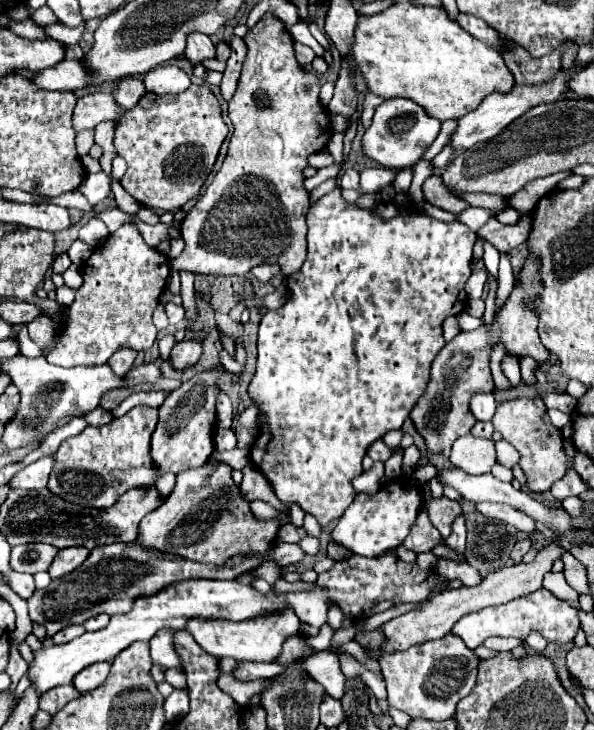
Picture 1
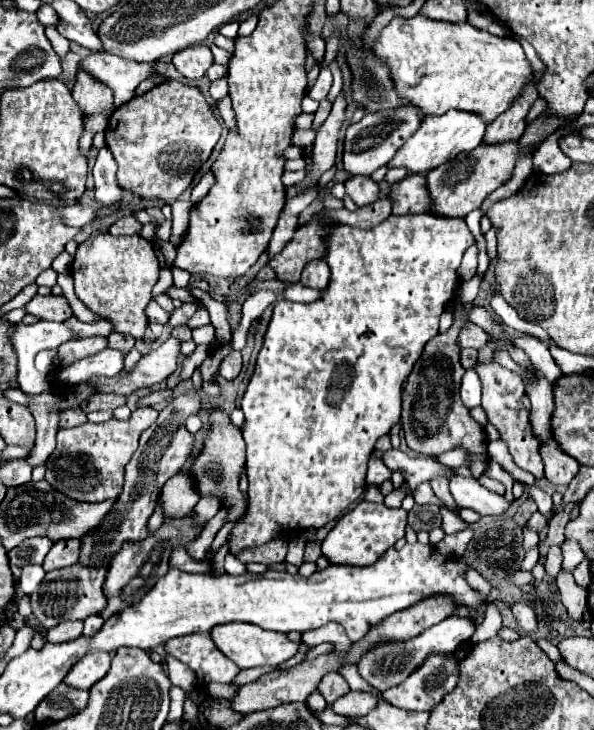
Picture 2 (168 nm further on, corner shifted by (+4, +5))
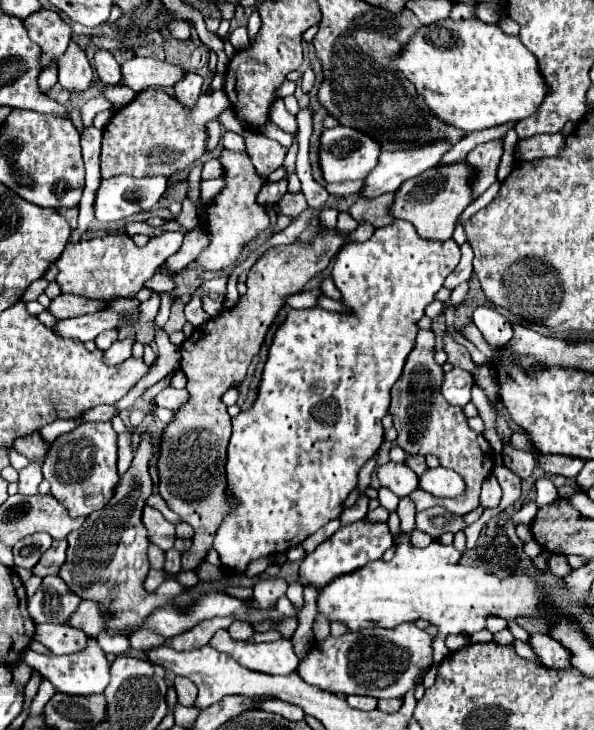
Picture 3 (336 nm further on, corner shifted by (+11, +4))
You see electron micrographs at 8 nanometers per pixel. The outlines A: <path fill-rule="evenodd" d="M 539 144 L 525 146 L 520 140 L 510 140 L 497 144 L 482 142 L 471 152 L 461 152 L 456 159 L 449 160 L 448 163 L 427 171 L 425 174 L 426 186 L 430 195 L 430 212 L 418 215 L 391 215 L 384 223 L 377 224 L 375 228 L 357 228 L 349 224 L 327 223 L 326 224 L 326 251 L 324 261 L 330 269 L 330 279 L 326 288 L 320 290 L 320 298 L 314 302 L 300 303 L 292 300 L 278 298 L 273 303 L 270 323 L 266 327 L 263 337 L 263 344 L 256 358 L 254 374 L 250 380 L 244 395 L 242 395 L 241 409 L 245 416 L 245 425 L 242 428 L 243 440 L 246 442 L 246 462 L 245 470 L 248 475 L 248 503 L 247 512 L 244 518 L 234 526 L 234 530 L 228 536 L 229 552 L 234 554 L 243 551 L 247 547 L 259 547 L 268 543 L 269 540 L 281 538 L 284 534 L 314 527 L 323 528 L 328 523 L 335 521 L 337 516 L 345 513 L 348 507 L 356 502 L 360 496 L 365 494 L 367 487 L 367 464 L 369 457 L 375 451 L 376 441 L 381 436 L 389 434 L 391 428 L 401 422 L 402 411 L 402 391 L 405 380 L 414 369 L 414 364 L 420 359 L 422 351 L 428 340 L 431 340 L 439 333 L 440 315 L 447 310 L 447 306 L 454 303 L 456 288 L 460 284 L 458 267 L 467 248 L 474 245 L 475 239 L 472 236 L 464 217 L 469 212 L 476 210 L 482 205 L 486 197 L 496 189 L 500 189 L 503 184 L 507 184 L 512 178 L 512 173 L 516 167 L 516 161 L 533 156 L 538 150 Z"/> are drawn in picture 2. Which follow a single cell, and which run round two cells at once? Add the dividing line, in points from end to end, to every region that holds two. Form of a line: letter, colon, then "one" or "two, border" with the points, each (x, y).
A: two, border (430, 212), (449, 218), (463, 219)

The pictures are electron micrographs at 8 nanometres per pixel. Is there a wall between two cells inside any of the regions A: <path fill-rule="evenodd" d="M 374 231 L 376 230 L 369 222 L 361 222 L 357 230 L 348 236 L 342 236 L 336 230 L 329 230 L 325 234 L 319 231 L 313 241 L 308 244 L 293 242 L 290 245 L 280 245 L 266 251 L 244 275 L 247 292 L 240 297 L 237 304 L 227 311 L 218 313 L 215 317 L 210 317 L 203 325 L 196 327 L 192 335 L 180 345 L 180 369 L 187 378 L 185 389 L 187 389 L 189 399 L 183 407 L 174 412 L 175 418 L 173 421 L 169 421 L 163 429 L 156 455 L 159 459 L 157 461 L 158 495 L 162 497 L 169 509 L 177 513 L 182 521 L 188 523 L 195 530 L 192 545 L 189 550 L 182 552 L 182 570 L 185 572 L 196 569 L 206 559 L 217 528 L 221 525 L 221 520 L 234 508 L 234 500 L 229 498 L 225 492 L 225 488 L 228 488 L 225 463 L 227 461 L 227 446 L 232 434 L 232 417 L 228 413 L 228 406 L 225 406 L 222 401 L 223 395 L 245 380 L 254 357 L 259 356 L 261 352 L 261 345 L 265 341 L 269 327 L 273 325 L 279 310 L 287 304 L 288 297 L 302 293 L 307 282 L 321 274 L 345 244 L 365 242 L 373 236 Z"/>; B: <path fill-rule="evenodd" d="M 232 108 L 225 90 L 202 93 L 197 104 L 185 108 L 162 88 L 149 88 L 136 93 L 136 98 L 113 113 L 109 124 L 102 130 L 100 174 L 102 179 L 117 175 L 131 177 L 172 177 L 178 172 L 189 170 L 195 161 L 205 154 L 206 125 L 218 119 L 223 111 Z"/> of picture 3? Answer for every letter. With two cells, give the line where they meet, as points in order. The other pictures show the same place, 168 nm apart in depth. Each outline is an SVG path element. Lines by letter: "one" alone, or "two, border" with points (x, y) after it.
A: one
B: one

